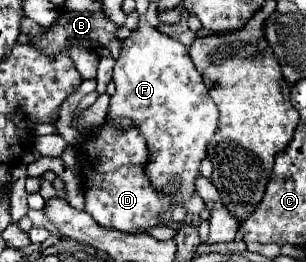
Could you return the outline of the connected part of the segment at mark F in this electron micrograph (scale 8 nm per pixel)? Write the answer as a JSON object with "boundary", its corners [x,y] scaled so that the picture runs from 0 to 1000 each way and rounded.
{"boundary":[[[464,61],[451,107],[431,115],[431,130],[405,153],[405,183],[399,183],[392,214],[379,221],[366,305],[379,321],[379,359],[359,382],[359,420],[353,420],[359,473],[386,504],[451,489],[458,519],[477,534],[484,626],[471,634],[471,664],[510,733],[556,756],[556,794],[523,817],[529,855],[562,847],[562,817],[582,786],[595,786],[614,824],[654,824],[673,802],[673,779],[667,779],[660,748],[641,733],[641,679],[654,672],[660,611],[680,595],[673,565],[680,565],[680,542],[693,534],[693,511],[712,473],[712,412],[693,389],[693,374],[680,366],[667,298],[627,244],[627,221],[621,221],[608,176],[588,168],[582,153],[516,122]]]}

